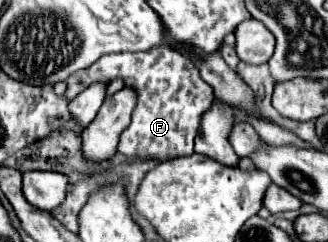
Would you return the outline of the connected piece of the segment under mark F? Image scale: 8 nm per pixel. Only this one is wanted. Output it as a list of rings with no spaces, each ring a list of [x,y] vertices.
[[[154,47],[144,53],[112,53],[98,59],[92,67],[70,75],[66,97],[74,99],[92,81],[110,83],[110,79],[122,77],[126,85],[138,91],[138,103],[132,113],[132,123],[120,137],[118,151],[134,159],[174,159],[194,153],[194,137],[200,129],[200,117],[212,105],[214,93],[208,83],[202,81],[198,67],[192,59],[170,47]]]

